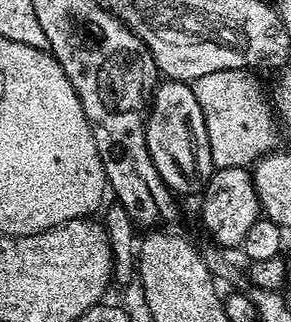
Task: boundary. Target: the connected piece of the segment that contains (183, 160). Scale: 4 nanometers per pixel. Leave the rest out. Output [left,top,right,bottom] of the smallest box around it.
[146,81,214,196]

